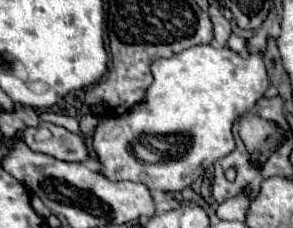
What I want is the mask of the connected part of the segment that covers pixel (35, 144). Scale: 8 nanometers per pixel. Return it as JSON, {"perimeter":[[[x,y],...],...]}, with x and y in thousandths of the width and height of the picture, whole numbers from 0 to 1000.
{"perimeter":[[[137,535],[123,561],[89,561],[82,623],[102,658],[164,675],[191,702],[280,711],[300,693],[300,649],[273,596],[171,535]]]}

